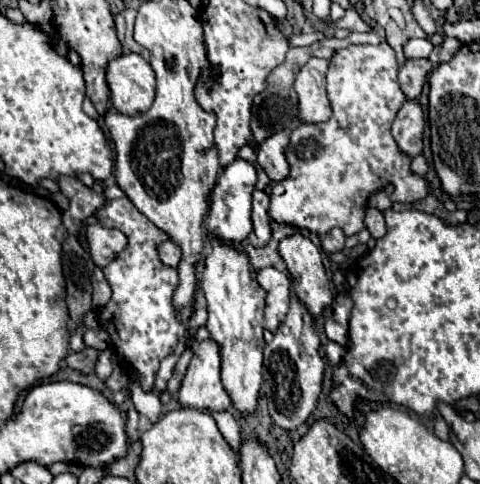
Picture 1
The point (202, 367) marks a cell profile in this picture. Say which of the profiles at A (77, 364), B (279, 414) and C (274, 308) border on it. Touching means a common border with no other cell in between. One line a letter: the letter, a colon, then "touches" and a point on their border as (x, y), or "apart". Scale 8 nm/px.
A: apart
B: apart
C: apart

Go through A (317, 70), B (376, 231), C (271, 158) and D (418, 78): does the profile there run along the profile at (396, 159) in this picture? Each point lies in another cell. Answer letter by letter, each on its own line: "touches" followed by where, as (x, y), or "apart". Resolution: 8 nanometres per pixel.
A: touches (328, 101)
B: touches (364, 218)
C: touches (286, 158)
D: touches (399, 84)

